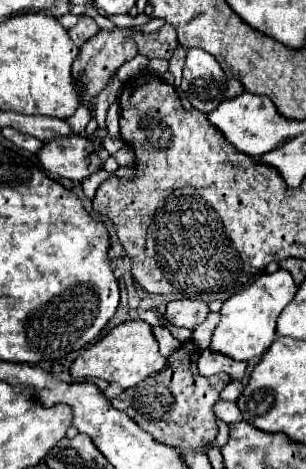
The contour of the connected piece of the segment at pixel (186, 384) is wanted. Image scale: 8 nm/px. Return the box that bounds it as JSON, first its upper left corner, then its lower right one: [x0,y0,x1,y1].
[112,342,230,452]

